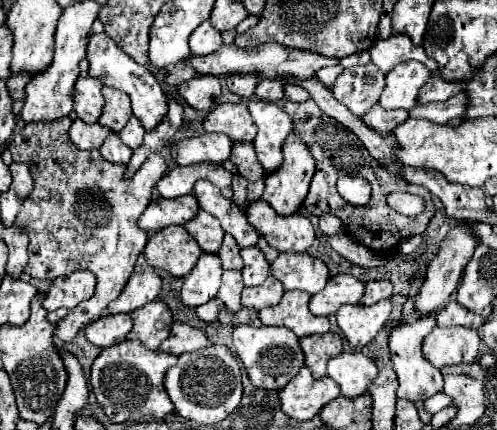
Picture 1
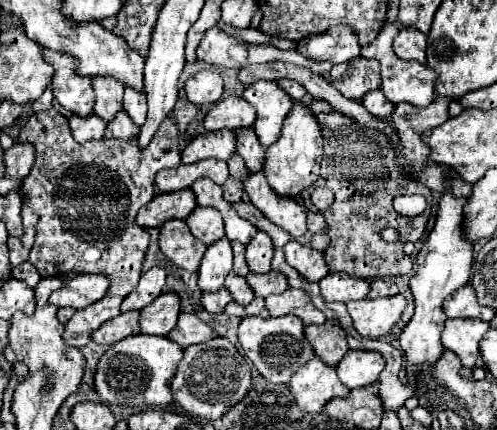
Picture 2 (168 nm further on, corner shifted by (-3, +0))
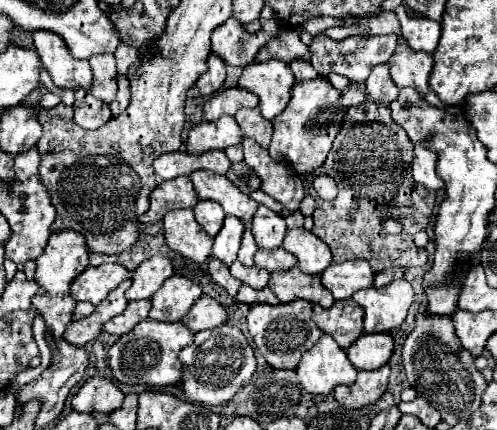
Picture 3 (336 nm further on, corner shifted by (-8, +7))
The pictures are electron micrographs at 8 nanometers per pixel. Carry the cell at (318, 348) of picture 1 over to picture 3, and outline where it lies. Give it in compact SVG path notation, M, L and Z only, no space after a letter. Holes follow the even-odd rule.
M352 298L344 302L334 302L328 310L316 304L312 312L312 320L316 322L316 326L324 334L330 334L344 350L362 334L362 316L362 308L354 304Z

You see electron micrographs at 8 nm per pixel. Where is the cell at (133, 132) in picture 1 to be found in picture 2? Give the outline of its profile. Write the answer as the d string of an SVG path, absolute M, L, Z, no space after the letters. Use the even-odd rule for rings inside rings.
M125 85L123 107L125 107L125 111L129 113L129 117L133 119L133 123L137 127L141 127L145 123L145 117L147 117L147 101L145 101L145 95L143 93L139 93L133 87L127 87Z

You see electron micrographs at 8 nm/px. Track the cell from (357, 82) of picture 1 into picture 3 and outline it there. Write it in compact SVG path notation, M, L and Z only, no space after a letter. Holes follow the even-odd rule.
M396 34L370 36L370 38L348 36L348 38L340 40L340 42L330 40L326 36L316 36L314 42L310 44L310 52L312 52L312 60L310 62L316 68L316 72L322 74L322 76L326 76L330 72L336 72L336 74L346 76L350 82L360 84L360 82L364 82L368 78L368 74L372 72L374 66L386 64L394 50L396 50Z

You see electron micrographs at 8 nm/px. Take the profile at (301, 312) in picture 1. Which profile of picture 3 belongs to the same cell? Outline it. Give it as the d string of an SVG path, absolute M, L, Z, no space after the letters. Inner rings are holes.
M290 268L288 272L274 272L268 286L280 302L292 302L302 298L312 304L320 304L322 308L330 308L334 304L334 298L322 286L320 276L308 276L298 268Z

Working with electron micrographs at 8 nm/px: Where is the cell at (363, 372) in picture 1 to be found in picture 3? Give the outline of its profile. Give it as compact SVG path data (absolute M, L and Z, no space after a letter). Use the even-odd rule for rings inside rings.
M378 332L378 334L362 334L348 350L348 360L352 362L352 366L356 370L378 370L384 364L388 364L388 360L394 354L394 340L390 334L386 332Z

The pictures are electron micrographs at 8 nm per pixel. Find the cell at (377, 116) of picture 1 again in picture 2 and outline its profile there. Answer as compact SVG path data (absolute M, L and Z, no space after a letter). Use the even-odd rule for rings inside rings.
M375 89L375 91L369 91L363 99L361 99L363 107L375 115L375 117L381 117L381 119L391 119L391 113L395 109L395 105L391 101L387 101L387 97L383 95L381 89Z

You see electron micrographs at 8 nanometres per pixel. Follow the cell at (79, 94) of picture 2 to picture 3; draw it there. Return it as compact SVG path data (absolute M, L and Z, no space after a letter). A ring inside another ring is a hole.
M34 32L34 46L40 54L44 68L50 72L54 84L60 90L90 90L92 88L92 68L84 60L72 60L64 42L54 32Z

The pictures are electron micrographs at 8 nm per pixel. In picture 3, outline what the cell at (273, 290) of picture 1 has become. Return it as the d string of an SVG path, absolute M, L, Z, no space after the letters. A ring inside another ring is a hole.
M260 248L254 256L254 264L258 268L266 268L272 274L272 272L280 272L280 270L288 270L288 268L296 266L296 256L284 252L282 248L276 248L272 252Z

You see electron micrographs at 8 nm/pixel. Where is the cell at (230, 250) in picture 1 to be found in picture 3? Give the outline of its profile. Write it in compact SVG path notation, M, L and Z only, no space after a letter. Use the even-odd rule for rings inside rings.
M246 230L244 232L244 238L242 238L242 246L240 246L240 252L238 252L238 260L244 264L244 266L252 266L254 264L254 254L256 254L258 246L252 238L252 232Z

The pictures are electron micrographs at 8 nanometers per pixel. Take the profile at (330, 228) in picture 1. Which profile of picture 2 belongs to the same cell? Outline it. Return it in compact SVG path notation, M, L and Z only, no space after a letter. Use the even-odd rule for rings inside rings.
M307 213L307 229L309 233L323 233L325 231L325 219L319 213Z

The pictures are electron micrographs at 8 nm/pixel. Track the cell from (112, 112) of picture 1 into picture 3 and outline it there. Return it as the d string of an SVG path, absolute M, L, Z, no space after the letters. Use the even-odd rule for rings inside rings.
M100 54L100 56L92 56L90 60L92 72L94 72L94 86L92 86L92 94L110 104L116 98L118 92L118 70L116 70L116 58L108 56L108 54Z

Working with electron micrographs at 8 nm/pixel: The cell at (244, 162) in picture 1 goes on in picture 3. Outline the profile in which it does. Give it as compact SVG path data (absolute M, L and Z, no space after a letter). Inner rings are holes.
M242 108L236 112L236 122L242 128L242 134L246 138L254 138L262 148L270 146L270 136L272 136L272 122L264 120L260 116L258 108Z

